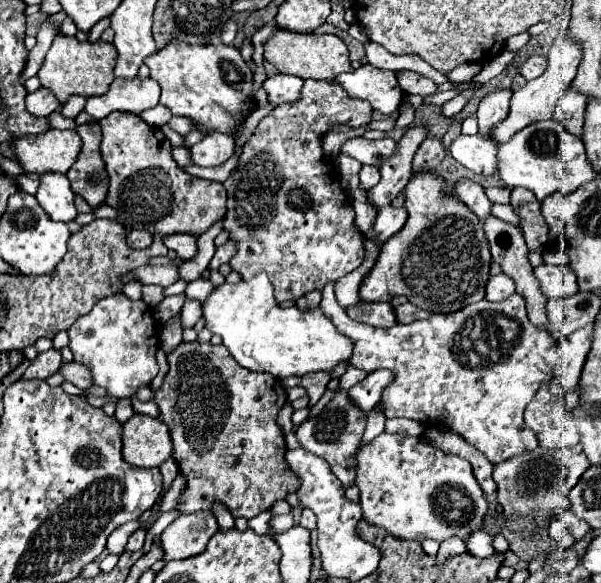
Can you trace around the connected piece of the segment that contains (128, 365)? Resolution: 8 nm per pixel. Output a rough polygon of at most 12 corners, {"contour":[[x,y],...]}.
{"contour":[[123,293],[67,329],[93,385],[135,397],[159,373],[159,323]]}

